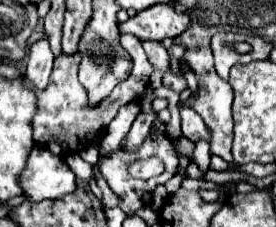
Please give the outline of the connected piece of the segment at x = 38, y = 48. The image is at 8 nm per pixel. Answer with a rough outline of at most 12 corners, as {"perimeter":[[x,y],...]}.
{"perimeter":[[39,39],[29,49],[25,75],[43,89],[53,69],[49,39]]}

